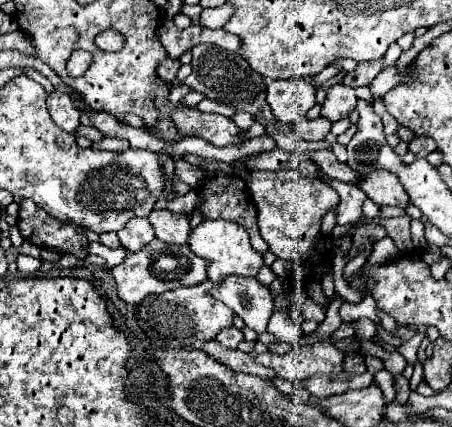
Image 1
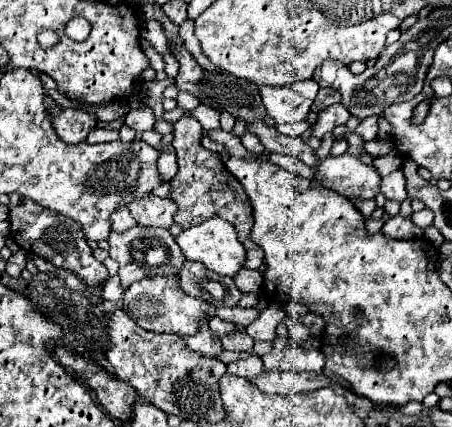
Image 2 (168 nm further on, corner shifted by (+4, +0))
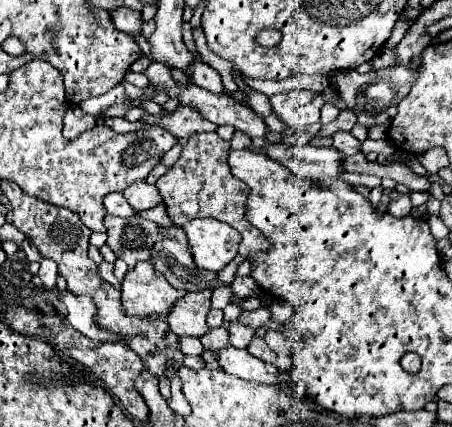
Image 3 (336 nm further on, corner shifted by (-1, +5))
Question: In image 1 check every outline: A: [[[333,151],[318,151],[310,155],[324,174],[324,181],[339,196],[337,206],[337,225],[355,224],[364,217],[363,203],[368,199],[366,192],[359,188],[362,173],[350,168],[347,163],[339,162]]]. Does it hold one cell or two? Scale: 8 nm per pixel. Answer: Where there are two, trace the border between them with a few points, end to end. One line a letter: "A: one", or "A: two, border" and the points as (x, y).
A: two, border (324, 175), (341, 181), (358, 185)

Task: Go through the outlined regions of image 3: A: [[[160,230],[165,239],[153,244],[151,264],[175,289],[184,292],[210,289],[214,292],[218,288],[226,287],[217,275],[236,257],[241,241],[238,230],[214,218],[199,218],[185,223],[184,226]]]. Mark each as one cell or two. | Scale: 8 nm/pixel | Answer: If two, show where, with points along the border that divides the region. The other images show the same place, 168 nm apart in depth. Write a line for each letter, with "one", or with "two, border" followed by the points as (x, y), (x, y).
A: two, border (181, 226), (192, 260), (202, 269), (215, 270), (217, 272)

